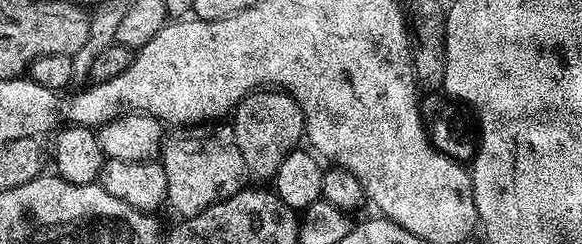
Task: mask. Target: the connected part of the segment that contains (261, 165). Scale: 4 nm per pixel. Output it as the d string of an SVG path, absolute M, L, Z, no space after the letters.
M259 88L246 95L232 111L236 148L244 156L247 175L272 180L284 164L284 156L299 149L306 133L306 117L300 104L285 89Z

